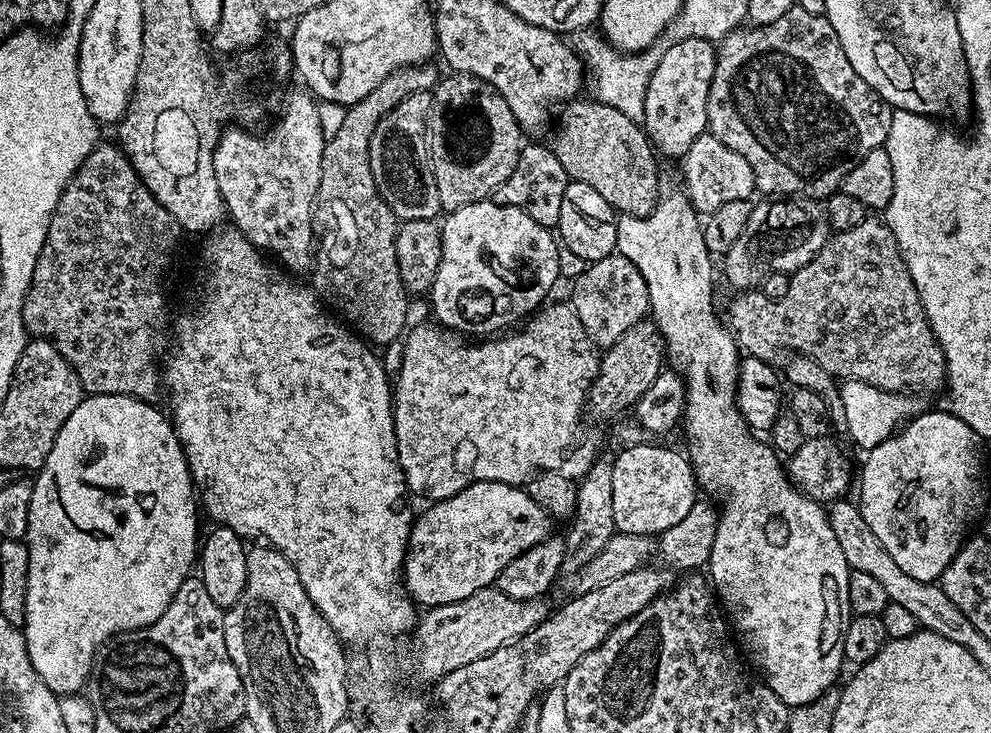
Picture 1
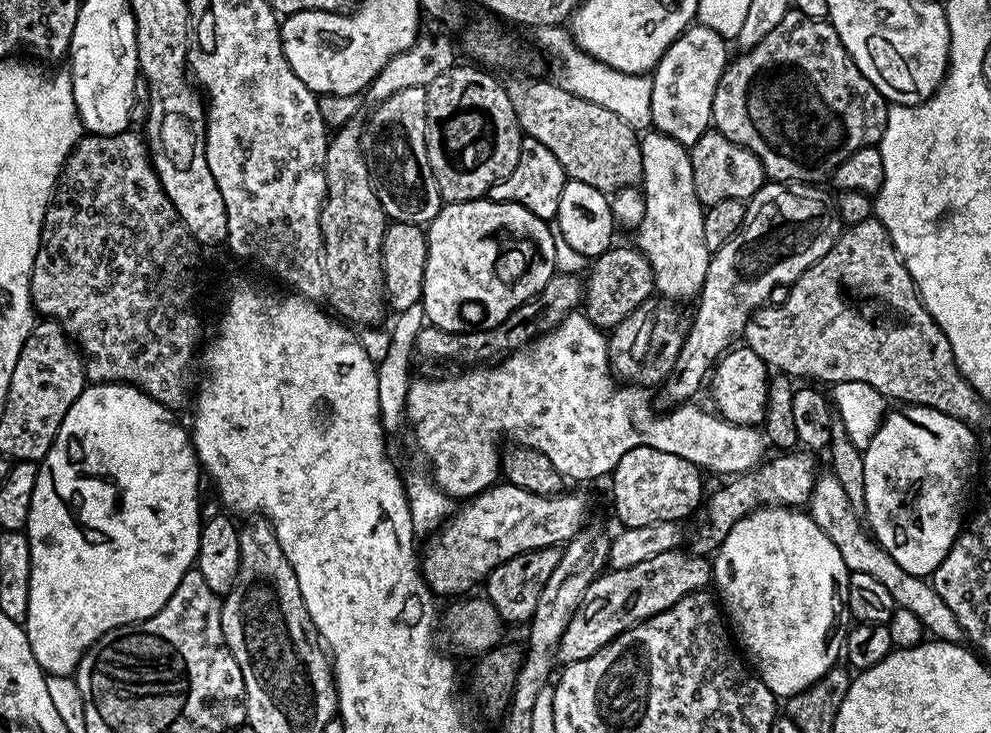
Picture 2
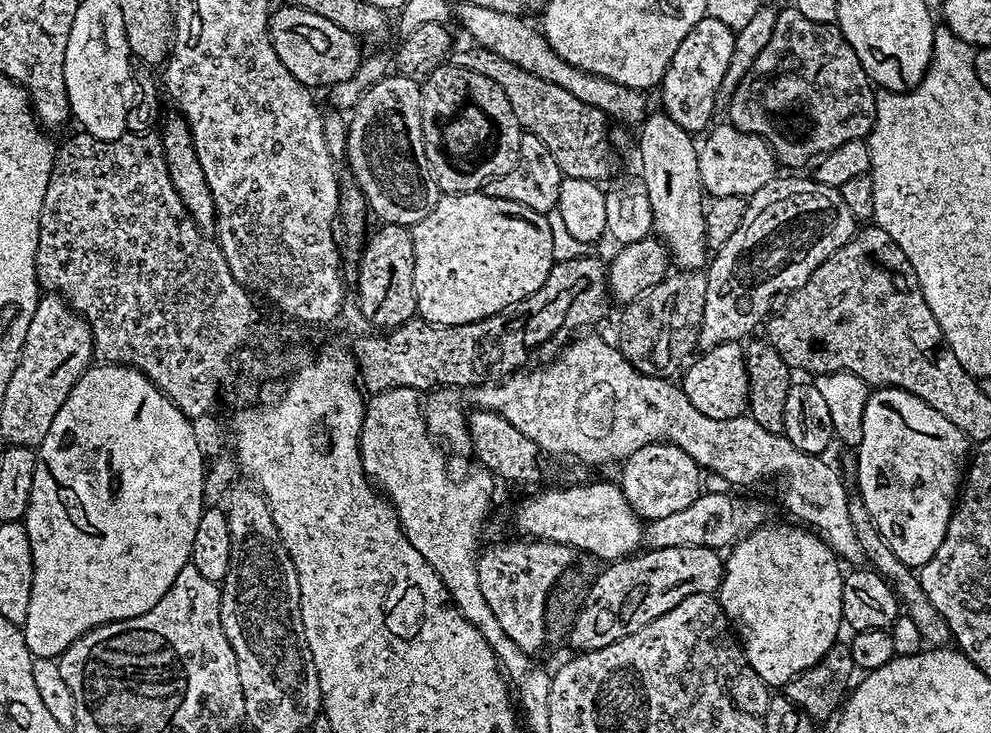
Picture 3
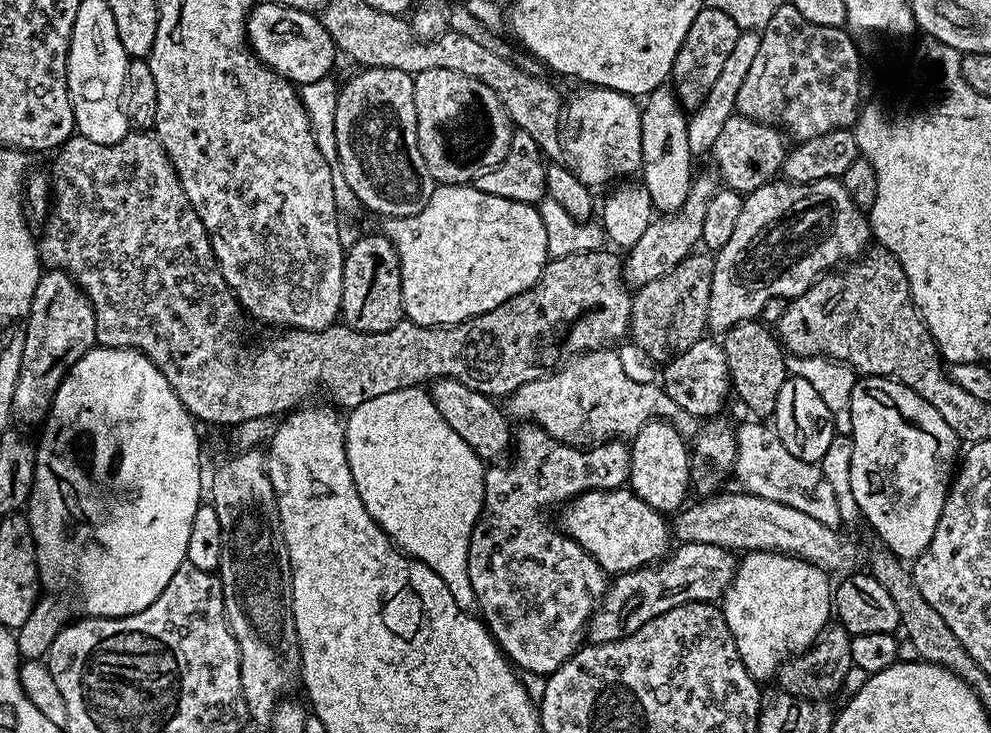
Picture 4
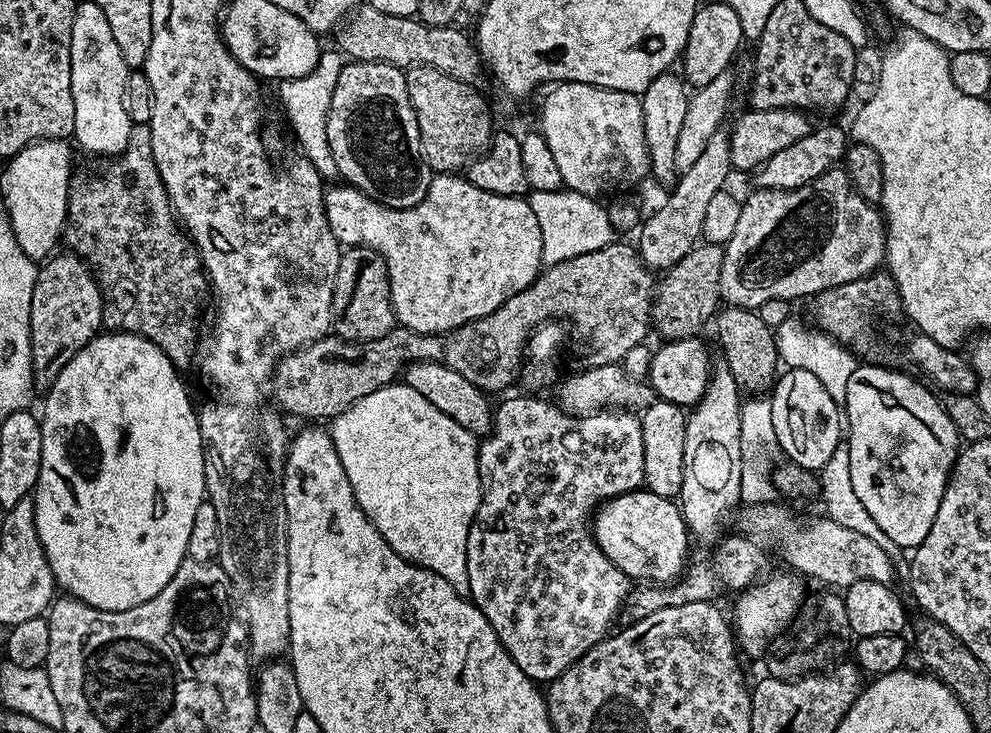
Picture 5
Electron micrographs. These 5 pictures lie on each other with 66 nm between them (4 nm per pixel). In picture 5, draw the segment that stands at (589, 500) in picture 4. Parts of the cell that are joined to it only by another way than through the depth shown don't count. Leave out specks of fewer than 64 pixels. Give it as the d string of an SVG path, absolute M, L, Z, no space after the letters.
M647 490L622 492L612 500L603 501L594 512L594 535L596 545L600 547L602 554L606 554L606 558L610 558L610 562L618 566L618 570L626 573L632 582L675 581L684 571L690 556L690 551L688 552L690 537L679 503L675 499L659 496Z

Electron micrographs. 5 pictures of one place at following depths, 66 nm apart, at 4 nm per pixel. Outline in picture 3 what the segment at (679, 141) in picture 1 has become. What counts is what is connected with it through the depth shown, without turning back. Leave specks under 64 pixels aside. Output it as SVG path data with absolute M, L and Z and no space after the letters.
M707 14L696 23L694 30L682 38L682 46L674 50L674 58L670 58L670 66L658 85L663 111L682 130L700 134L713 121L716 112L716 96L721 95L722 78L726 78L726 70L730 66L730 54L734 54L733 28L726 22L718 22L718 18Z

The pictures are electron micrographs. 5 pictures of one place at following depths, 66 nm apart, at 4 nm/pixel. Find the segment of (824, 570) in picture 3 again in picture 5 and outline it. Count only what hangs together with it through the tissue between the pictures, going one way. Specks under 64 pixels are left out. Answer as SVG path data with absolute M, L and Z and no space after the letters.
M783 571L776 572L773 576L765 575L759 582L749 584L737 595L740 597L736 600L734 632L738 637L739 647L743 651L745 648L752 656L758 655L760 651L761 655L769 647L773 637L781 631L780 624L784 624L783 626L791 625L801 615L802 609L805 607L805 581L791 571Z

